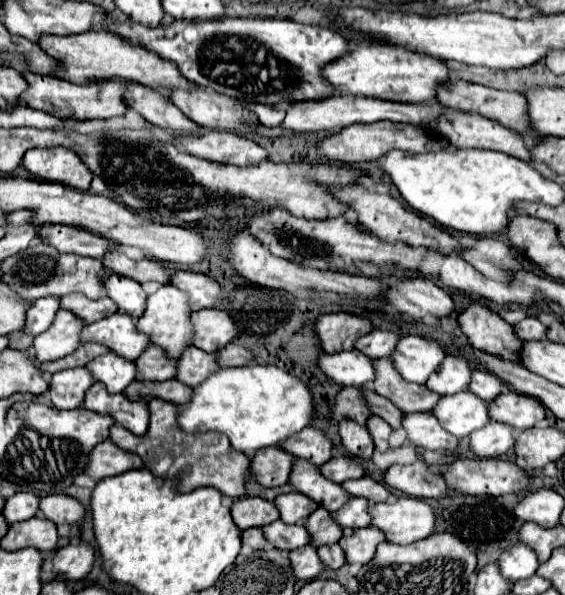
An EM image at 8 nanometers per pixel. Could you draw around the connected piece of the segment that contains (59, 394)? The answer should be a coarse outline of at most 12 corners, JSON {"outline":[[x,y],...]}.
{"outline":[[86,366],[62,370],[50,378],[56,408],[80,408],[94,384]]}

